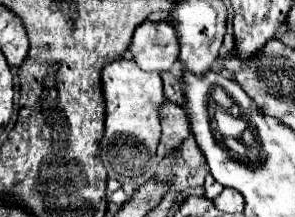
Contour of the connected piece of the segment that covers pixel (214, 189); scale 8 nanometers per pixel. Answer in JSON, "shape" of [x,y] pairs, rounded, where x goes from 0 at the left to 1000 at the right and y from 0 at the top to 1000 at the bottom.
{"shape":[[[702,802],[702,820],[695,820],[695,912],[729,912],[729,903],[742,903],[756,885],[756,857],[715,811],[715,802]]]}

